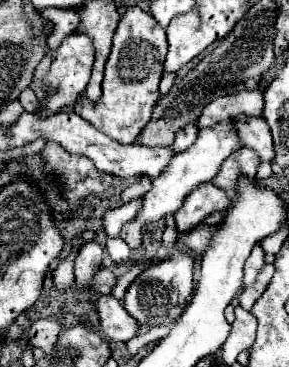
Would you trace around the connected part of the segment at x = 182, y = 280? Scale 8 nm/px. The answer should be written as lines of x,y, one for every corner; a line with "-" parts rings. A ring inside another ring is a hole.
178,250
170,258
146,268
142,274
136,276
136,280
130,284
124,296
126,312
132,318
136,318
140,324
150,324
150,326
170,324
182,314
186,300
190,300
192,296
192,272
194,272
192,258
184,250

